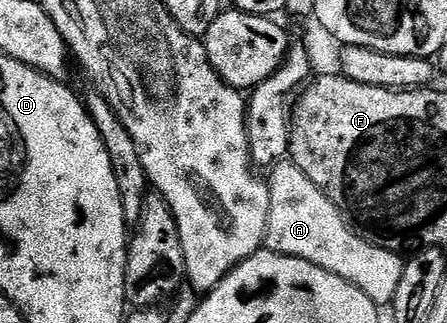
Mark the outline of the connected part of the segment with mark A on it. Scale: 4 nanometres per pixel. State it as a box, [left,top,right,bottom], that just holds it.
[265,160,404,305]

